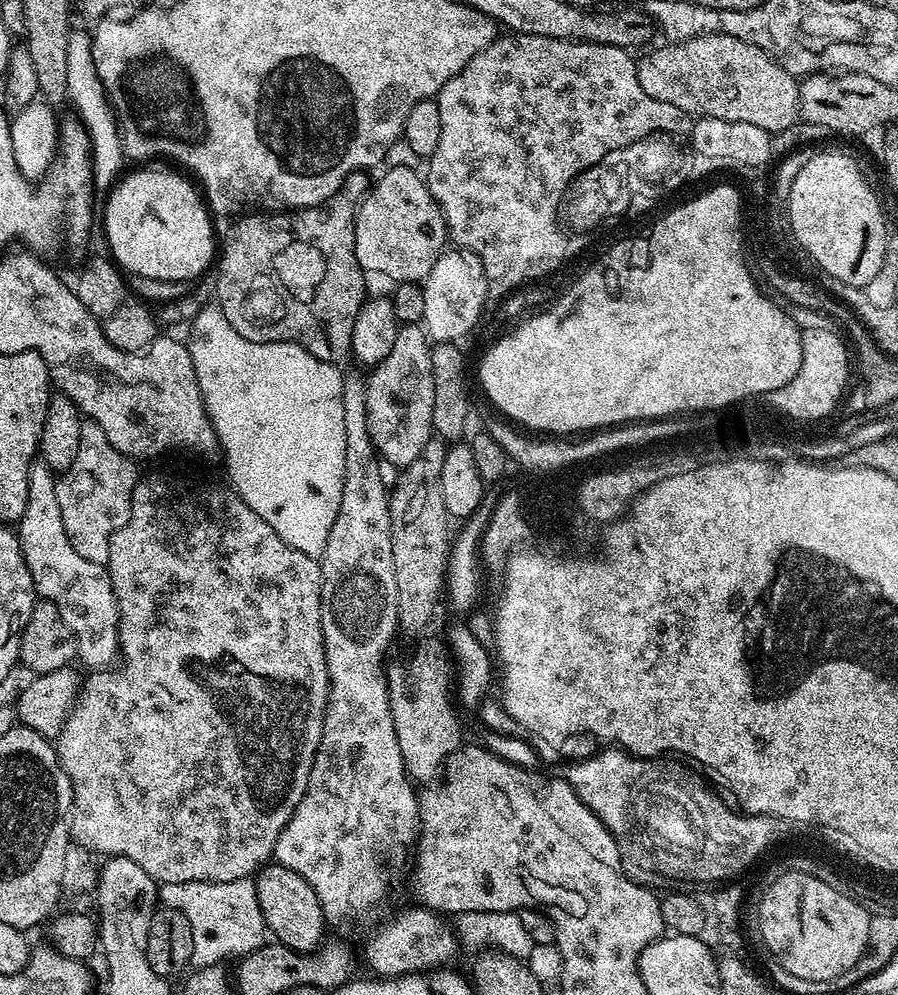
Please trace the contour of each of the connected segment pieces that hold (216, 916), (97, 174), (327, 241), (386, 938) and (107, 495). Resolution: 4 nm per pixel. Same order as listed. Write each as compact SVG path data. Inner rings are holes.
M255 879L161 884L158 900L163 907L182 910L182 914L186 914L186 922L190 922L190 934L194 934L193 969L224 964L231 956L245 956L265 943L266 929L262 910L258 906Z
M73 31L69 38L69 49L66 50L66 82L68 83L67 99L76 107L78 117L90 138L92 147L92 182L97 189L108 190L121 179L125 171L126 157L120 141L120 128L116 125L116 114L108 103L102 82L98 78L98 70L94 66L92 38L86 31ZM124 168L124 169L123 169ZM121 171L121 172L120 172Z
M367 171L352 172L344 180L344 187L325 204L281 210L275 214L244 214L233 223L237 224L222 240L214 268L215 299L226 322L230 322L242 338L259 344L301 344L307 352L314 354L314 358L331 364L340 362L343 356L351 353L354 318L358 318L358 310L366 299L366 273L360 267L354 250L354 226L357 207L370 187L368 176Z
M411 906L396 912L377 932L368 936L364 944L364 960L369 973L380 978L409 976L411 972L431 972L451 965L458 949L458 936L451 927L443 924L441 917L430 908Z
M90 419L83 421L78 454L75 455L73 464L56 481L58 506L62 510L62 526L66 526L66 538L70 538L70 546L74 546L74 550L78 550L82 558L90 558L90 562L107 565L110 538L115 532L122 530L122 526L126 526L130 518L132 495L138 479L136 468L137 461L110 446L110 438L106 438L102 426Z

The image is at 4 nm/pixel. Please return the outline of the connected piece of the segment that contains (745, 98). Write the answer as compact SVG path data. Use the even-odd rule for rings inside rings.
M706 34L689 40L668 42L657 52L639 57L636 69L642 90L658 102L670 102L678 110L693 118L709 116L726 118L726 122L750 122L750 126L762 126L770 134L784 132L792 123L797 123L800 114L800 87L797 77L790 75L777 60L766 55L758 46L730 38L726 34Z

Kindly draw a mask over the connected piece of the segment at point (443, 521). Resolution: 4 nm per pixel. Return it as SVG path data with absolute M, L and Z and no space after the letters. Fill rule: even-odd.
M433 438L422 446L422 454L410 462L399 473L400 476L390 488L388 509L390 510L390 546L394 562L394 582L398 590L398 628L408 636L419 637L424 627L432 620L436 612L436 603L441 602L445 591L445 577L448 574L448 558L450 551L450 534L448 524L450 517L446 510L446 502L442 498L442 462L446 462L449 445L444 440Z

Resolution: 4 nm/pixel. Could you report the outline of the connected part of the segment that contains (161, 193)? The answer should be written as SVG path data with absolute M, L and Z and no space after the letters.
M140 166L137 167L140 168L137 172L130 173L129 171L107 193L108 201L104 204L104 232L108 235L109 248L107 251L111 259L125 273L133 272L144 280L161 280L164 284L176 284L179 280L192 282L205 275L213 267L214 257L218 252L218 240L212 237L211 218L213 217L197 185L187 175L171 167L168 167L169 169L156 167L160 166Z

